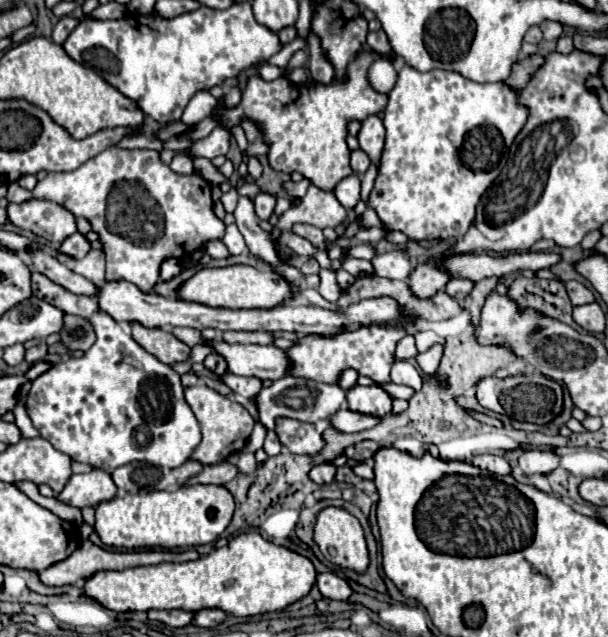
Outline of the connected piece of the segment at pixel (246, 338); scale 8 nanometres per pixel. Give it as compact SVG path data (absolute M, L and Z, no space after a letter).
M224 332L228 344L272 344L274 336L268 332Z

